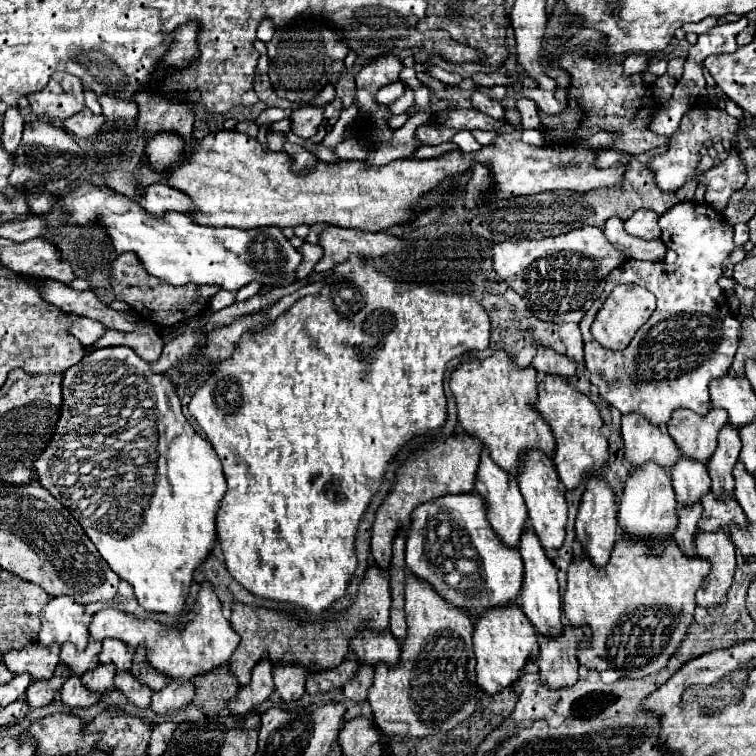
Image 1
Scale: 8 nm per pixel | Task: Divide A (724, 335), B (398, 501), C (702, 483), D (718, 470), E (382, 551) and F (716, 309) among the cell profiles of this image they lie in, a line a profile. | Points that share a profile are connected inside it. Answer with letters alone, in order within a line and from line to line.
A F
B E
C
D

